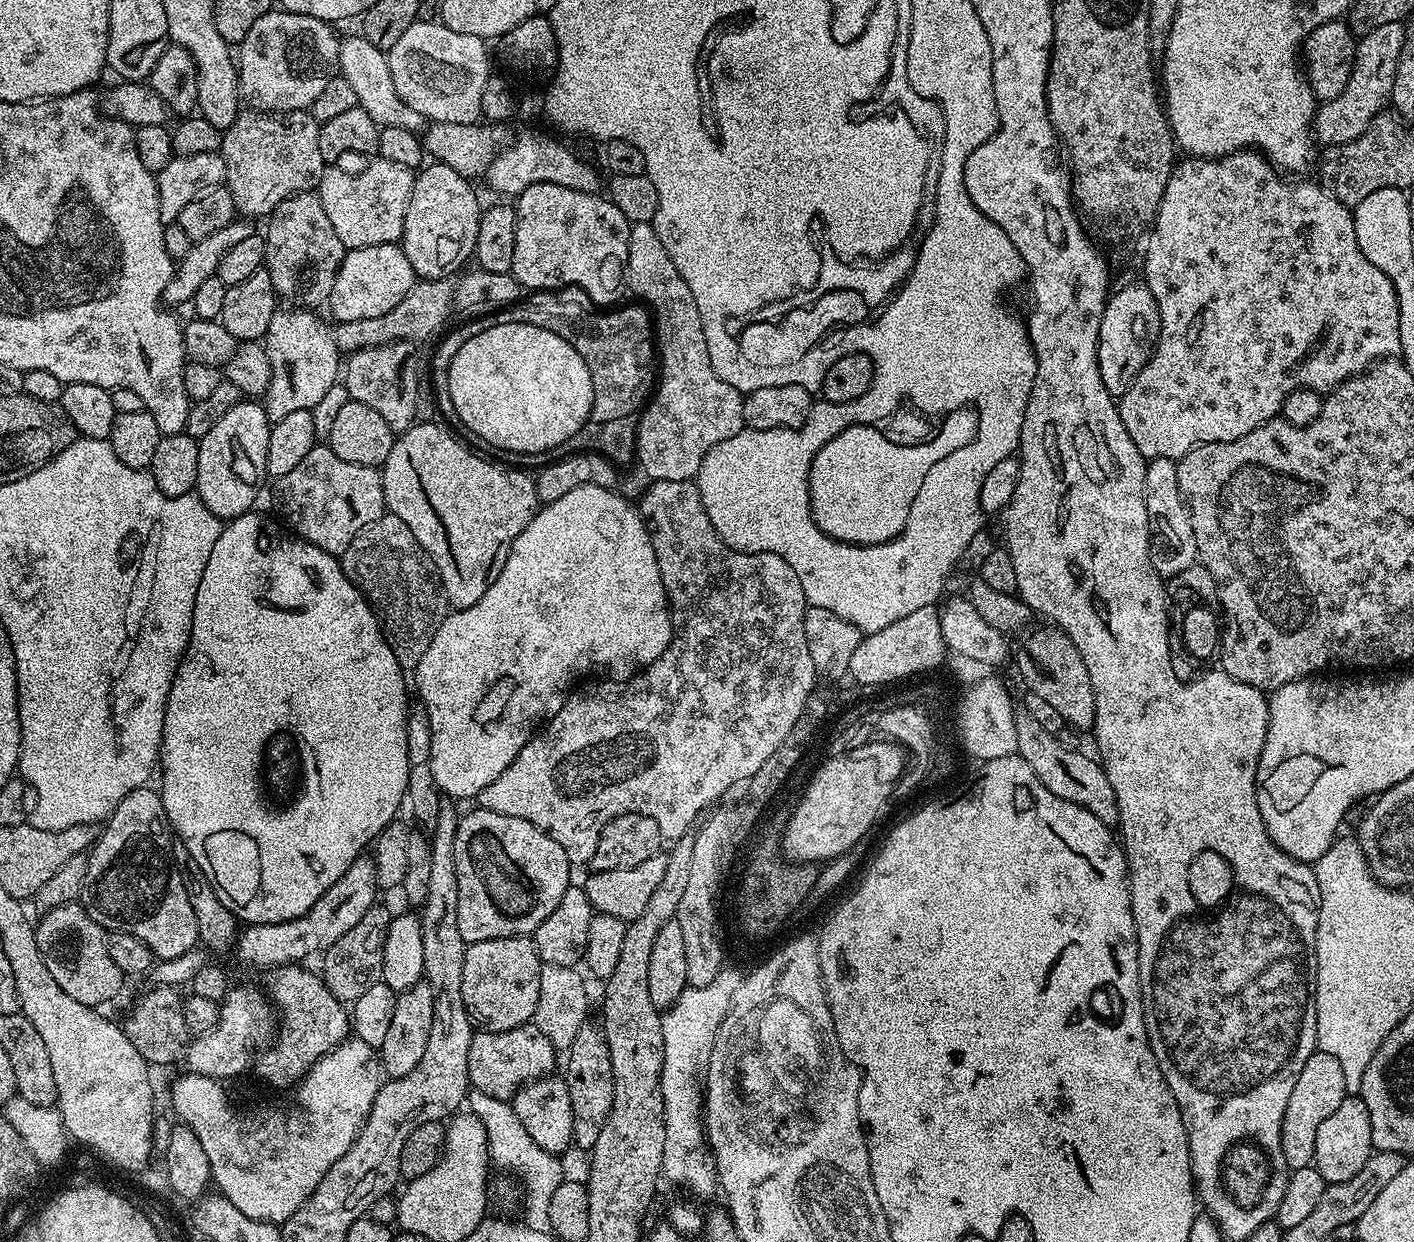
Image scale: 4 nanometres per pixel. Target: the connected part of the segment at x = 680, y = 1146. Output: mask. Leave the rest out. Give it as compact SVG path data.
M719 979L705 988L684 989L662 1016L664 1061L660 1089L666 1118L666 1146L662 1146L662 1172L678 1184L693 1188L700 1196L717 1191L716 1160L706 1147L706 1124L702 1119L702 1100L696 1095L706 1088L706 1073L712 1044L732 1005L732 992L723 992Z

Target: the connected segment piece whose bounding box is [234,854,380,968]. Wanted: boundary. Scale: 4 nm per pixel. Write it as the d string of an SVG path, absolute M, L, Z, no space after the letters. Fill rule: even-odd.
M362 854L306 915L284 923L247 925L235 941L234 952L242 961L266 968L305 961L306 957L319 955L338 942L338 938L342 938L366 914L366 910L375 905L379 890L376 864L371 857Z

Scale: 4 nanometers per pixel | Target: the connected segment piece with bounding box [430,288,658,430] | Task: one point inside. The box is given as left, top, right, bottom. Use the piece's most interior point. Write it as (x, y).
(618, 347)

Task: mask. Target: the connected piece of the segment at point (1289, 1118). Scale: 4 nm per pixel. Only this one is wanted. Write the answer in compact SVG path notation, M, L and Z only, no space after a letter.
M1322 1051L1312 1052L1306 1060L1302 1071L1298 1074L1298 1081L1294 1084L1293 1093L1287 1102L1286 1114L1283 1115L1282 1146L1283 1158L1291 1171L1309 1168L1314 1162L1315 1139L1318 1134L1318 1126L1330 1118L1339 1103L1345 1100L1347 1088L1345 1086L1345 1074L1338 1058Z

